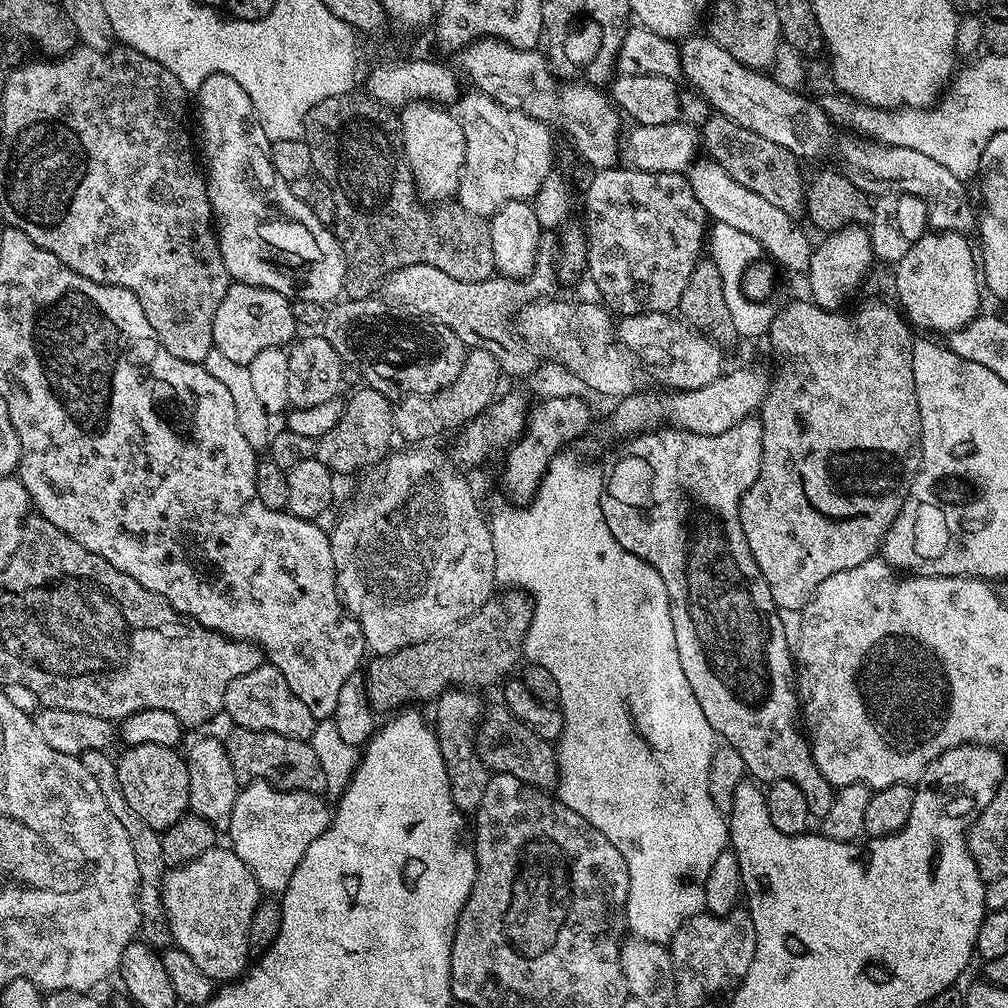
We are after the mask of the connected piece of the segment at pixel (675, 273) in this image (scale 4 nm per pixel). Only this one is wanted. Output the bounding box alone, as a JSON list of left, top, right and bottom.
[582,166,710,316]

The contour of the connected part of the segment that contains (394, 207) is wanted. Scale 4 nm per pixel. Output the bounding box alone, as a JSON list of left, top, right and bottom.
[302,94,496,300]

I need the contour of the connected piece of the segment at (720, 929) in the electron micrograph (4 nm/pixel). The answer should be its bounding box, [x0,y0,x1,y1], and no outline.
[670,911,756,1004]

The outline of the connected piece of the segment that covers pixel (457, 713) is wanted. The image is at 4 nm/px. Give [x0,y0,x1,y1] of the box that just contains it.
[434,688,490,814]

